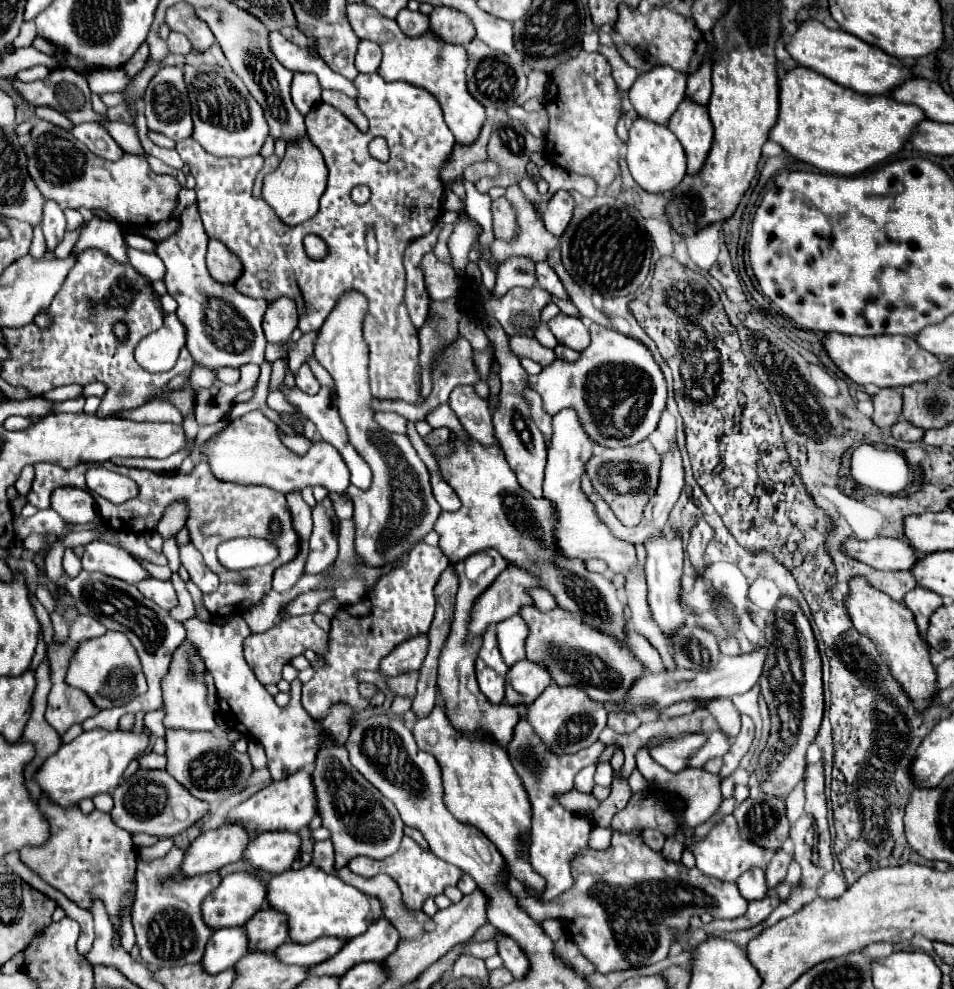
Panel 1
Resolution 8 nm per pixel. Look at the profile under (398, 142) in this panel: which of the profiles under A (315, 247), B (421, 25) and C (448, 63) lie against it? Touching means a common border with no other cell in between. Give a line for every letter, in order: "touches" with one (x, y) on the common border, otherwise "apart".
A: touches (320, 239)
B: apart
C: touches (427, 92)

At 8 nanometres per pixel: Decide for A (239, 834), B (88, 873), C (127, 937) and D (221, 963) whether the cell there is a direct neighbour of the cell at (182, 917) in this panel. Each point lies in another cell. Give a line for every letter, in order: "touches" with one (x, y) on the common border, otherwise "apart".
A: touches (195, 873)
B: touches (135, 882)
C: touches (132, 926)
D: touches (206, 946)

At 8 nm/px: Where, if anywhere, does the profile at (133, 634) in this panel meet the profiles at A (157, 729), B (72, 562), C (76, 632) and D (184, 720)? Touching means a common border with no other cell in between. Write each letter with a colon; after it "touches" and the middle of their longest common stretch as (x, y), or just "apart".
A: touches (154, 710)
B: touches (76, 574)
C: touches (93, 618)
D: touches (166, 672)

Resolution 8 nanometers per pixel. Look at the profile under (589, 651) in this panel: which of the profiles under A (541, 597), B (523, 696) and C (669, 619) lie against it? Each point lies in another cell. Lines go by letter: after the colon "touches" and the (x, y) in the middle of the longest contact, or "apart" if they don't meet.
A: touches (542, 610)
B: touches (542, 664)
C: apart

